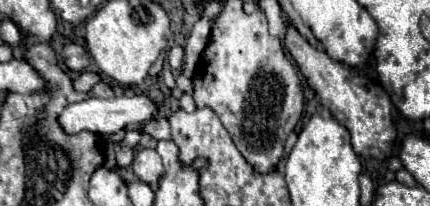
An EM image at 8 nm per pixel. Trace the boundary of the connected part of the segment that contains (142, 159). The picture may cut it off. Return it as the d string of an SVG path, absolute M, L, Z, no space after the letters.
M142 148L142 150L136 152L132 168L134 168L134 174L146 184L158 182L162 172L164 172L162 158L158 156L156 150L150 150L150 148Z

